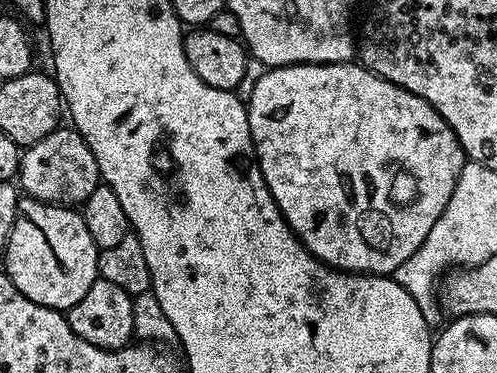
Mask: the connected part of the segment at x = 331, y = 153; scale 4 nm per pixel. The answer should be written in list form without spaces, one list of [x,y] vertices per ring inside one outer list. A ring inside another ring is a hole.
[[[357,61],[296,63],[286,67],[270,67],[256,82],[254,92],[247,102],[247,110],[257,163],[261,166],[271,197],[275,197],[275,205],[279,205],[287,225],[297,235],[300,243],[319,262],[326,263],[328,267],[335,267],[339,271],[392,276],[393,271],[399,269],[399,265],[403,265],[403,261],[407,261],[407,257],[411,257],[411,253],[415,253],[419,245],[423,245],[423,241],[427,241],[431,225],[435,225],[443,209],[447,209],[447,201],[451,201],[451,193],[455,193],[459,173],[467,162],[465,151],[459,145],[451,125],[447,125],[445,118],[426,99],[407,89],[396,87],[394,83],[362,67]]]

